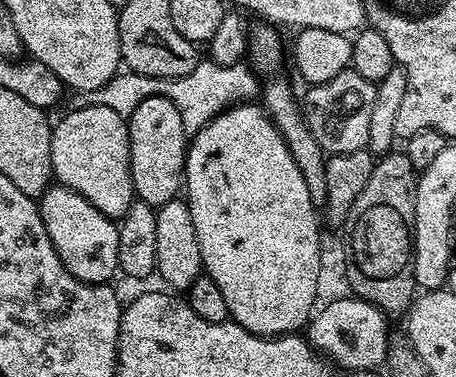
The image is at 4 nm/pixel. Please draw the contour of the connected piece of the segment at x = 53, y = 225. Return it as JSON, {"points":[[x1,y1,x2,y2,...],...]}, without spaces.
{"points":[[52,185,47,192,38,196,41,221,57,257,83,283,107,283,119,271,119,228,116,220,105,217,101,209,93,209,85,197,67,187]]}

